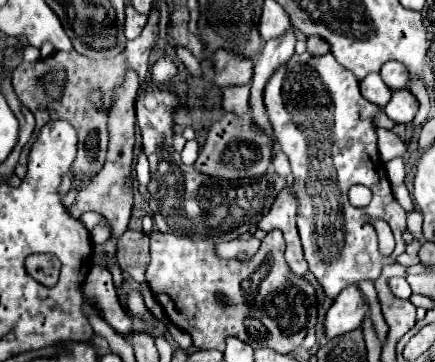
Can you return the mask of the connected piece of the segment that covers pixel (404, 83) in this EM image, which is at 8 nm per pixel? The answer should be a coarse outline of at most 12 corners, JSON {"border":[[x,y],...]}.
{"border":[[388,61],[382,81],[392,89],[408,87],[408,69],[400,61]]}

